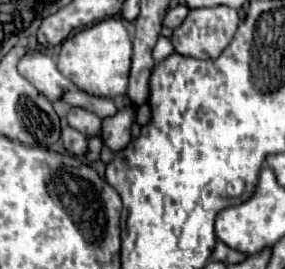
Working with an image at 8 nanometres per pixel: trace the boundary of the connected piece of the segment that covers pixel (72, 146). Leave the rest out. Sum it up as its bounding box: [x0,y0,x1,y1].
[62,125,88,157]

